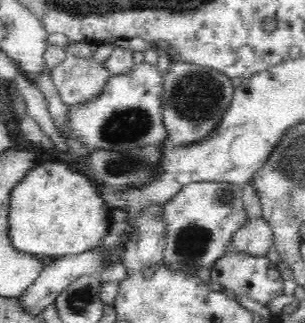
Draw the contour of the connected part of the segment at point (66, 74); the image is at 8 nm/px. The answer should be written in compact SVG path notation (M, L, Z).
M72 55L57 63L50 72L53 86L67 110L99 98L110 76L104 64L93 57Z

